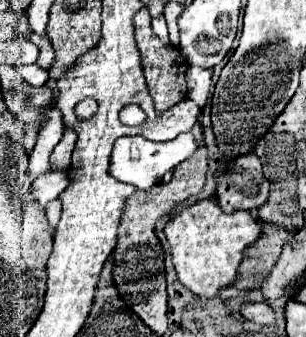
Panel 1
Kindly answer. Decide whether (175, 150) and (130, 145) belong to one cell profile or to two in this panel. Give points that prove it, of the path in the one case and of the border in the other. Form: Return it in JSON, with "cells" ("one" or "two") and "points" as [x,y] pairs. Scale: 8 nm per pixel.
{"cells":"one","points":[[155,160]]}

